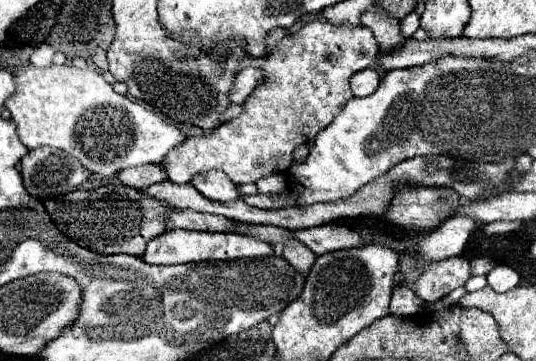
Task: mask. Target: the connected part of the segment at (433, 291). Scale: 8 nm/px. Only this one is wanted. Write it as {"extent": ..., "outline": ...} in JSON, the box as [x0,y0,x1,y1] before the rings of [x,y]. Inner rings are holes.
{"extent":[416,257,470,303],"outline":[[[448,257],[432,263],[416,281],[416,295],[424,303],[446,297],[456,287],[462,287],[470,279],[470,263],[464,257]]]}

